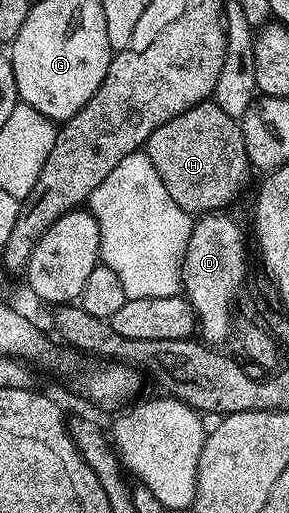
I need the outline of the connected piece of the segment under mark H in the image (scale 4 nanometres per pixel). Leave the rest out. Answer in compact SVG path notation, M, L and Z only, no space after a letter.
M214 99L203 100L197 106L185 110L185 114L177 114L165 126L157 126L147 139L145 151L149 162L153 162L153 170L161 174L161 182L165 182L165 190L169 190L173 202L181 206L181 210L192 214L206 214L230 209L230 204L247 188L247 179L253 175L251 162L247 158L245 140L239 129L239 120L225 114Z

